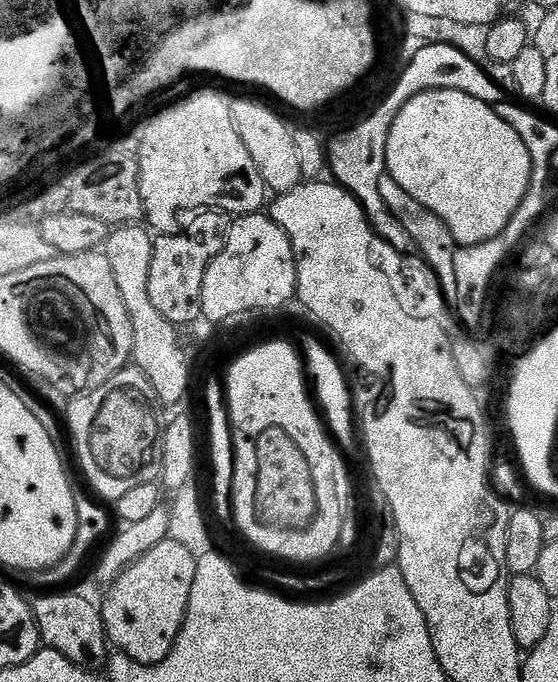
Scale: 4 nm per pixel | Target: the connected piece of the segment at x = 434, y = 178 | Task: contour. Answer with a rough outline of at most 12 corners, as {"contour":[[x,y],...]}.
{"contour":[[423,92],[388,135],[387,175],[481,244],[534,182],[493,105]]}

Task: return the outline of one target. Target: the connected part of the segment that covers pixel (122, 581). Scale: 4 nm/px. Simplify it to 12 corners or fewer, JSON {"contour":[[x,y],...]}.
{"contour":[[171,538],[107,585],[113,649],[170,654],[198,556]]}

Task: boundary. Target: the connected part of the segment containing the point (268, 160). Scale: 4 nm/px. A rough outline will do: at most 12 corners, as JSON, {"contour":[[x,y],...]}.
{"contour":[[229,99],[234,130],[269,193],[305,179],[292,128],[256,100]]}

